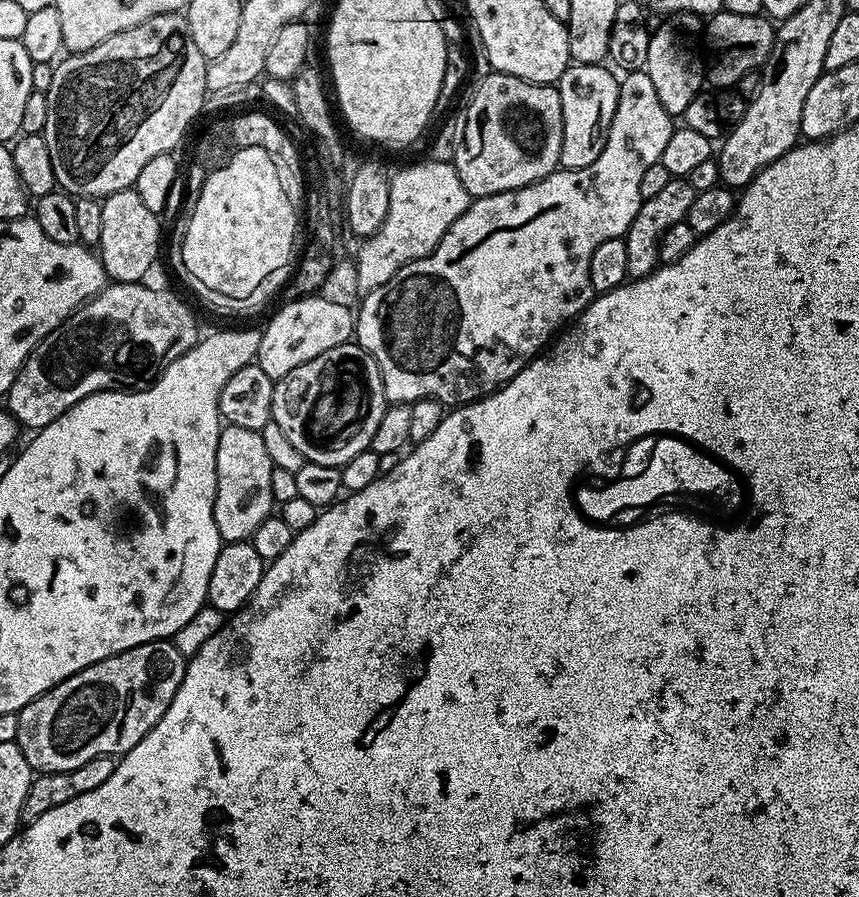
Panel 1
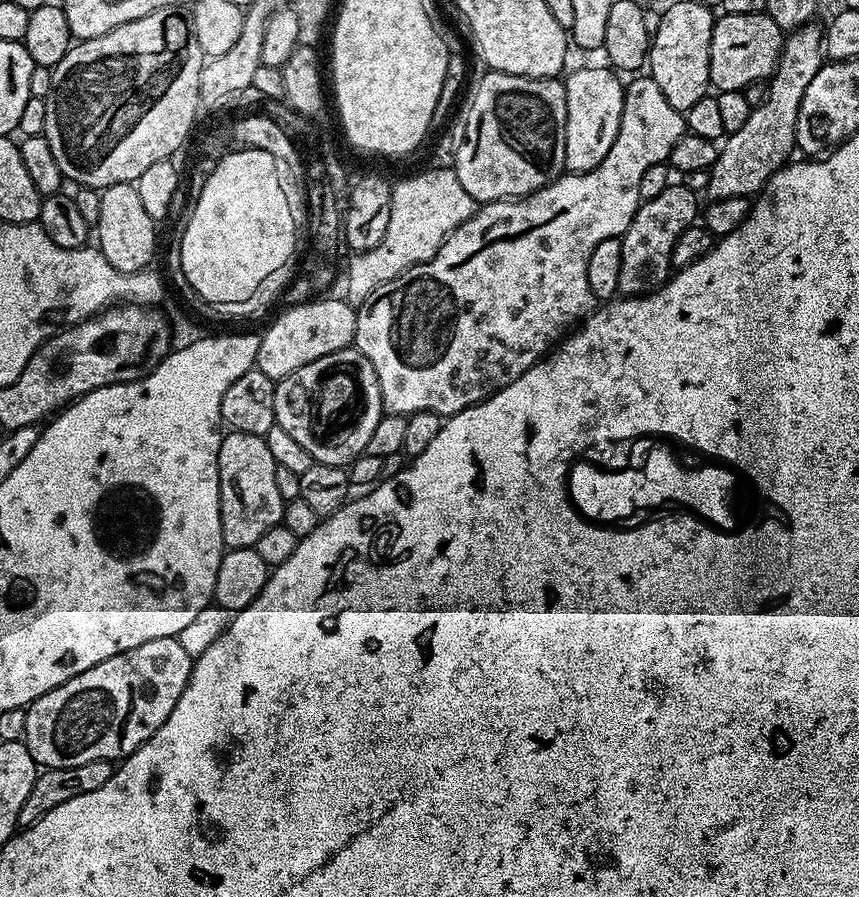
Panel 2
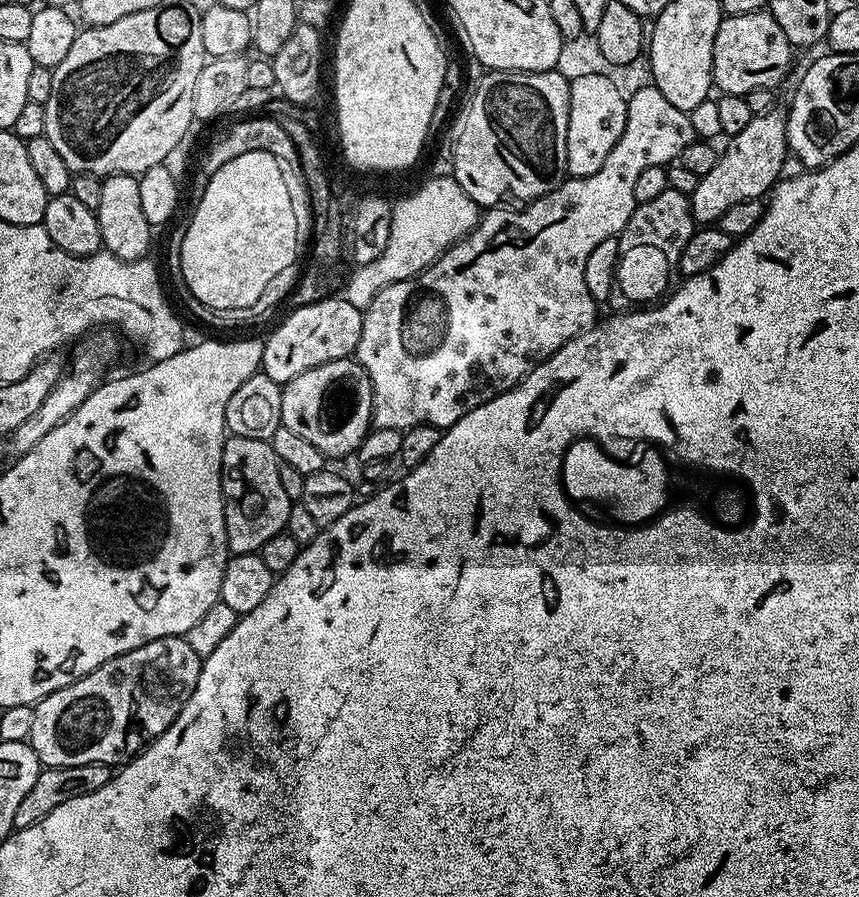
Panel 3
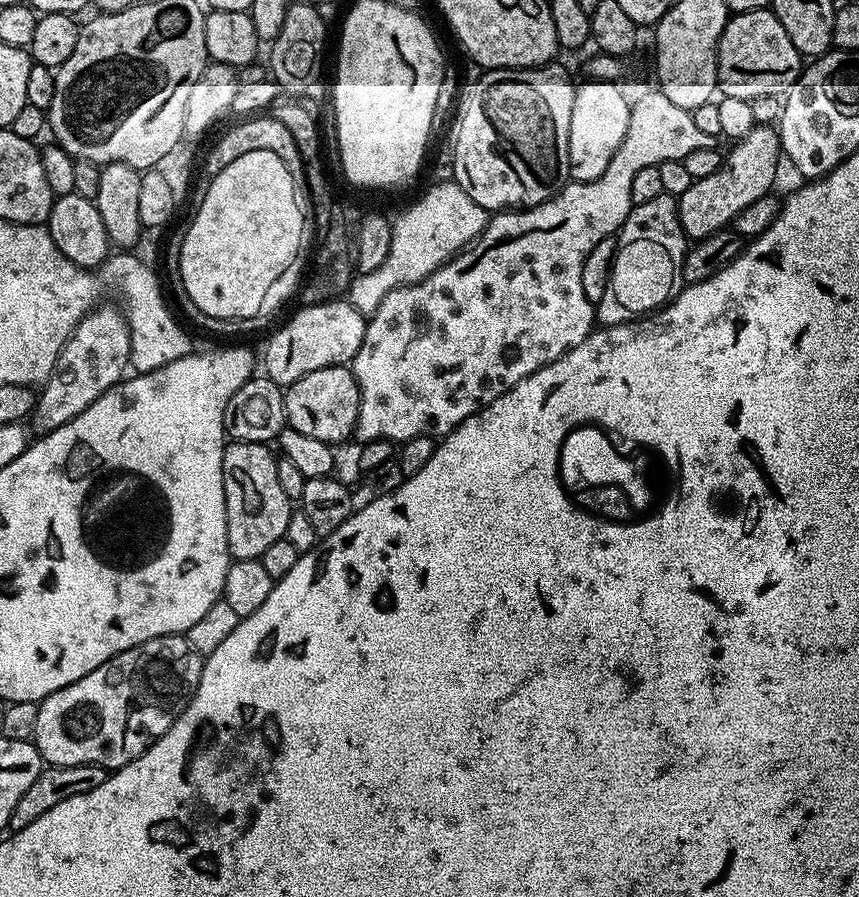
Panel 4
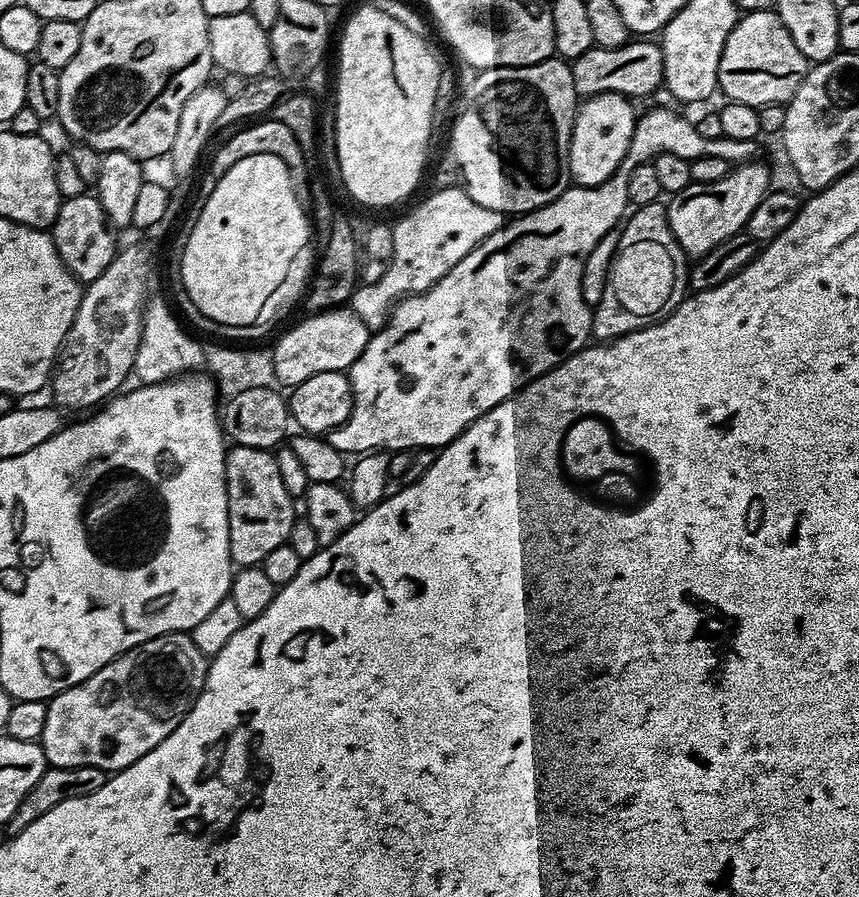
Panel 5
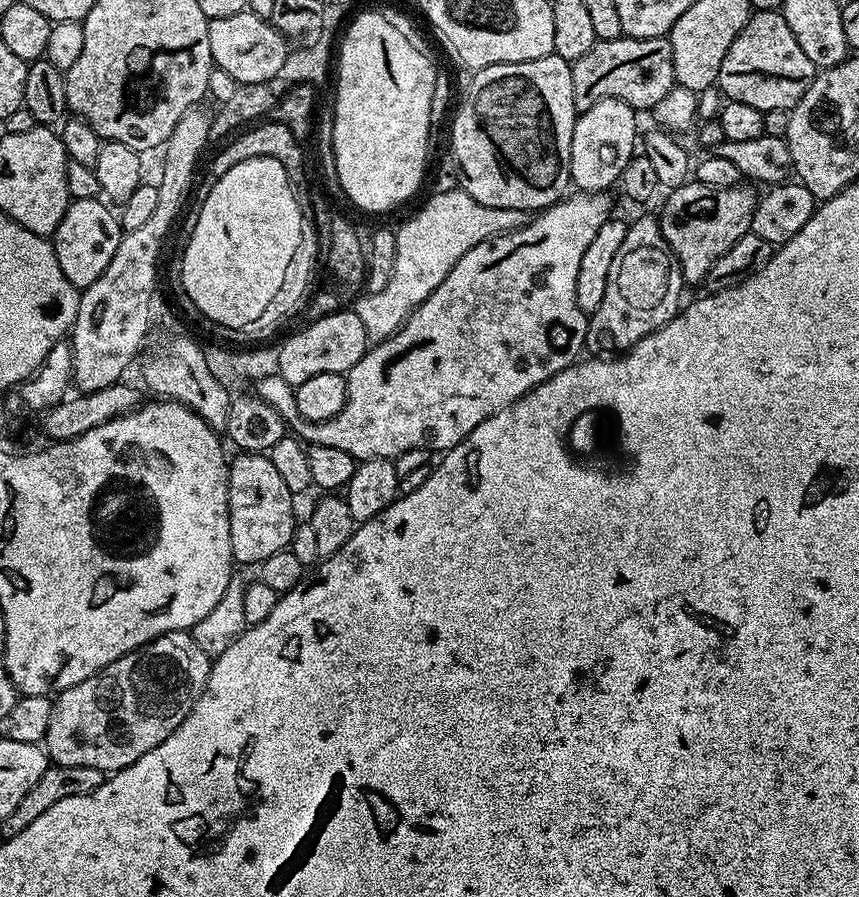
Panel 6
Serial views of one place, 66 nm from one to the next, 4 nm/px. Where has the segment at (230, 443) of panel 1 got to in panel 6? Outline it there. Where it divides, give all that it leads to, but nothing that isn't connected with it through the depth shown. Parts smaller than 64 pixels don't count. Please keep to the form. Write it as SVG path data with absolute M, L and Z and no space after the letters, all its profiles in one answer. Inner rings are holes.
M240 452L231 457L228 464L228 521L230 522L230 542L232 543L232 559L237 565L252 564L258 566L270 554L285 551L291 545L292 531L297 526L298 517L292 513L294 494L286 490L286 482L278 474L274 462L262 452Z

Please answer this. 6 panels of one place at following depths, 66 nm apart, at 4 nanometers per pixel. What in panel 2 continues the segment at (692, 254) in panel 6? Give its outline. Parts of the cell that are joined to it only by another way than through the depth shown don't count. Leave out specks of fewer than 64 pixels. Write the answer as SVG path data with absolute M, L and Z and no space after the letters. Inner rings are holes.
M804 24L785 35L784 49L780 51L775 72L767 81L764 101L753 107L742 130L731 133L719 145L716 161L708 177L706 196L709 201L735 196L755 197L764 183L771 180L779 168L789 163L788 155L796 148L796 123L798 106L802 106L802 94L806 94L806 86L810 86L814 74L818 74L820 65L826 60L824 33L818 24Z

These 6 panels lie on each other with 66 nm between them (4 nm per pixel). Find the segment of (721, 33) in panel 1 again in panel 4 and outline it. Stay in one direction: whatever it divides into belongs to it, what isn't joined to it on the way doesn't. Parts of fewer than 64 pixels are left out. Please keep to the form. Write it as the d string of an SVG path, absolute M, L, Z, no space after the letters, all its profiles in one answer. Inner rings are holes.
M767 8L762 10L750 10L750 14L735 14L729 19L728 24L722 30L722 38L716 47L716 83L719 91L730 98L742 98L751 101L756 98L764 98L766 95L777 96L787 93L796 79L800 77L802 71L802 57L798 49L794 46L794 42L790 42L790 34L786 34L786 30L782 26L782 22L778 22L778 18Z

